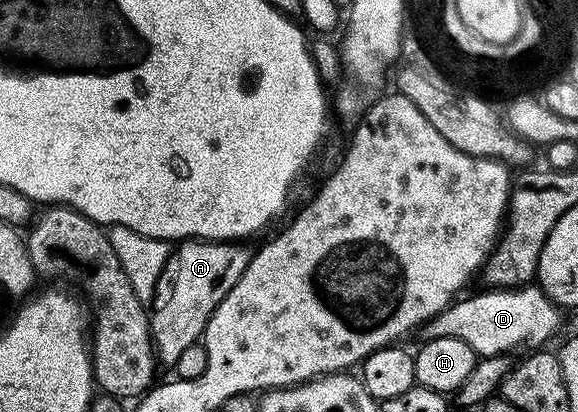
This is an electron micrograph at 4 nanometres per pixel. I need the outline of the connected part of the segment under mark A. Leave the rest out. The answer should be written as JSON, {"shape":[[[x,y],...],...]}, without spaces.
{"shape":[[[189,239],[178,244],[173,255],[175,272],[171,275],[171,292],[168,293],[167,300],[161,305],[159,303],[149,315],[151,342],[155,344],[155,353],[160,364],[174,365],[184,349],[189,349],[189,345],[202,340],[209,317],[215,312],[217,305],[221,305],[221,301],[227,296],[229,289],[233,289],[233,285],[237,285],[241,273],[245,273],[245,269],[249,265],[252,252],[246,251],[243,247],[246,246],[239,241],[208,241],[205,239]]]}

